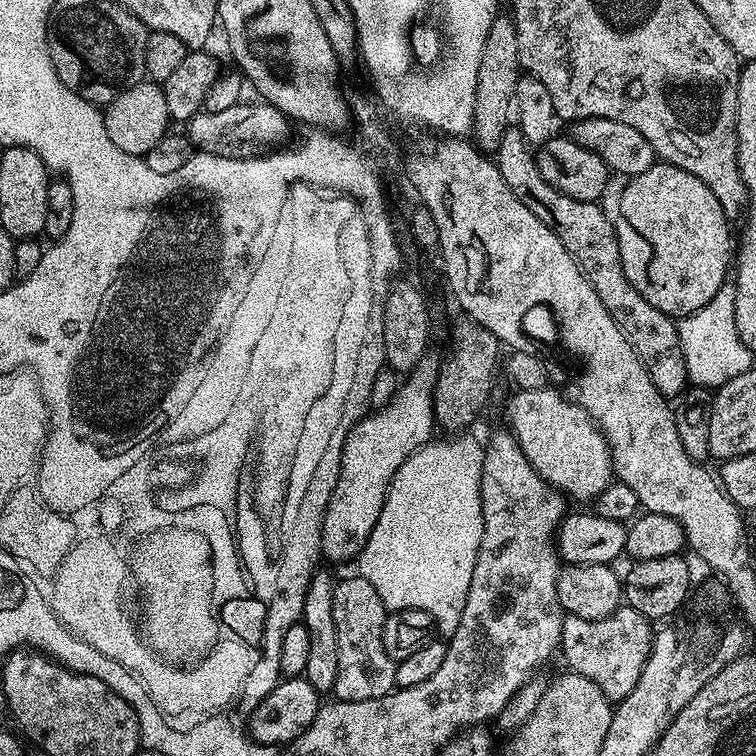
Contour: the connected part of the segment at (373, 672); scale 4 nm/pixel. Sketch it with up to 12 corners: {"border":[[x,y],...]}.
{"border":[[359,574],[334,584],[336,700],[396,688],[386,609]]}

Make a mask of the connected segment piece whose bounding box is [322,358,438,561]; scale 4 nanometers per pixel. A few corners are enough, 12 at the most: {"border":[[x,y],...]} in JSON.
{"border":[[437,361],[349,430],[322,556],[355,561],[398,466],[433,439]]}

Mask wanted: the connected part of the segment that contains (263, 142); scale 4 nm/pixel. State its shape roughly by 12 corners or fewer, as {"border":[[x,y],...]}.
{"border":[[273,104],[199,111],[196,152],[249,160],[279,149],[290,121]]}

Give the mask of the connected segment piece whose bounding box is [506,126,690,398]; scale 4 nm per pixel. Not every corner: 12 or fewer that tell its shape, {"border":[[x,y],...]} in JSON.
{"border":[[506,133],[514,198],[584,271],[666,398],[689,387],[677,321],[626,278],[599,203],[542,178]]}

